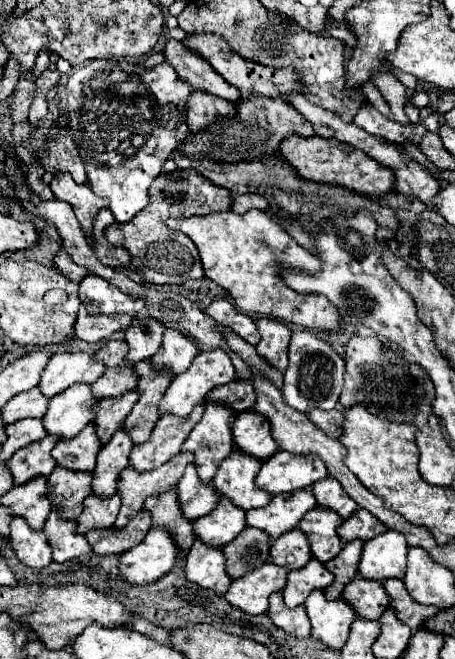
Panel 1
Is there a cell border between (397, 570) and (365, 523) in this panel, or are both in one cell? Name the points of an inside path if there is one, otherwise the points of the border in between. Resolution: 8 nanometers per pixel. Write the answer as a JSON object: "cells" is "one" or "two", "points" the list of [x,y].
{"cells":"two","points":[[364,541],[371,540],[371,538],[374,538],[375,536],[379,536],[379,534],[387,532],[388,529]]}

